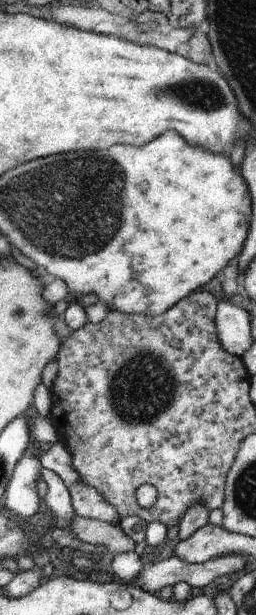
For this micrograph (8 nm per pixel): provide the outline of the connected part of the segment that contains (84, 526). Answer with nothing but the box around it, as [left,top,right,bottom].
[69,514,136,554]

